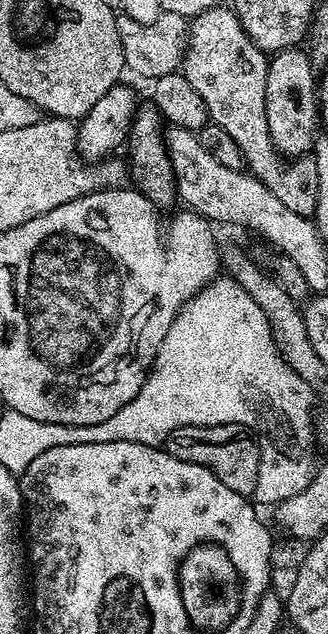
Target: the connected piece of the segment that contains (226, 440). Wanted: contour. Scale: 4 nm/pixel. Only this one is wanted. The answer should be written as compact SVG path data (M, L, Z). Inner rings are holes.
M178 426L166 438L164 449L172 456L176 456L176 460L208 468L208 472L212 472L212 476L216 476L216 480L221 480L227 488L232 488L232 492L253 495L260 468L260 456L255 435L245 426Z

